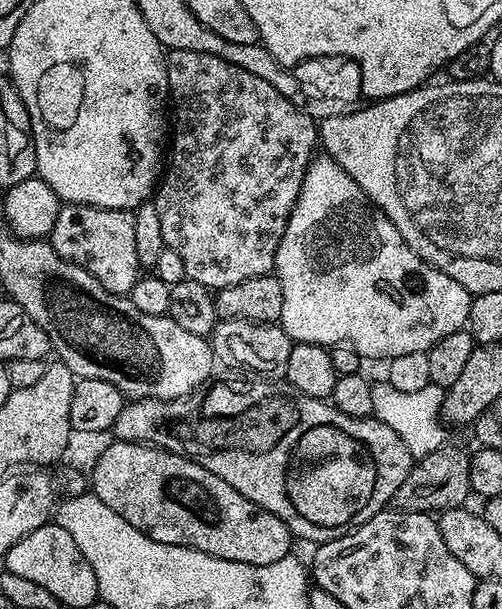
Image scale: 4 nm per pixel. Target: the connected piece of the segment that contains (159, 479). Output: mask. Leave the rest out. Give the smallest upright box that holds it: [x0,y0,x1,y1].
[90,440,294,566]

